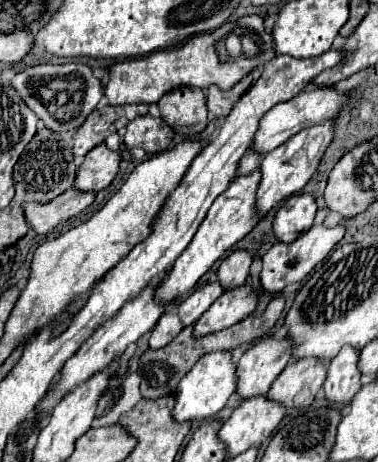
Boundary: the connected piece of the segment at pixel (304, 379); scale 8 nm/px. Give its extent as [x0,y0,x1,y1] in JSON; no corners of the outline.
[269,359,327,409]

